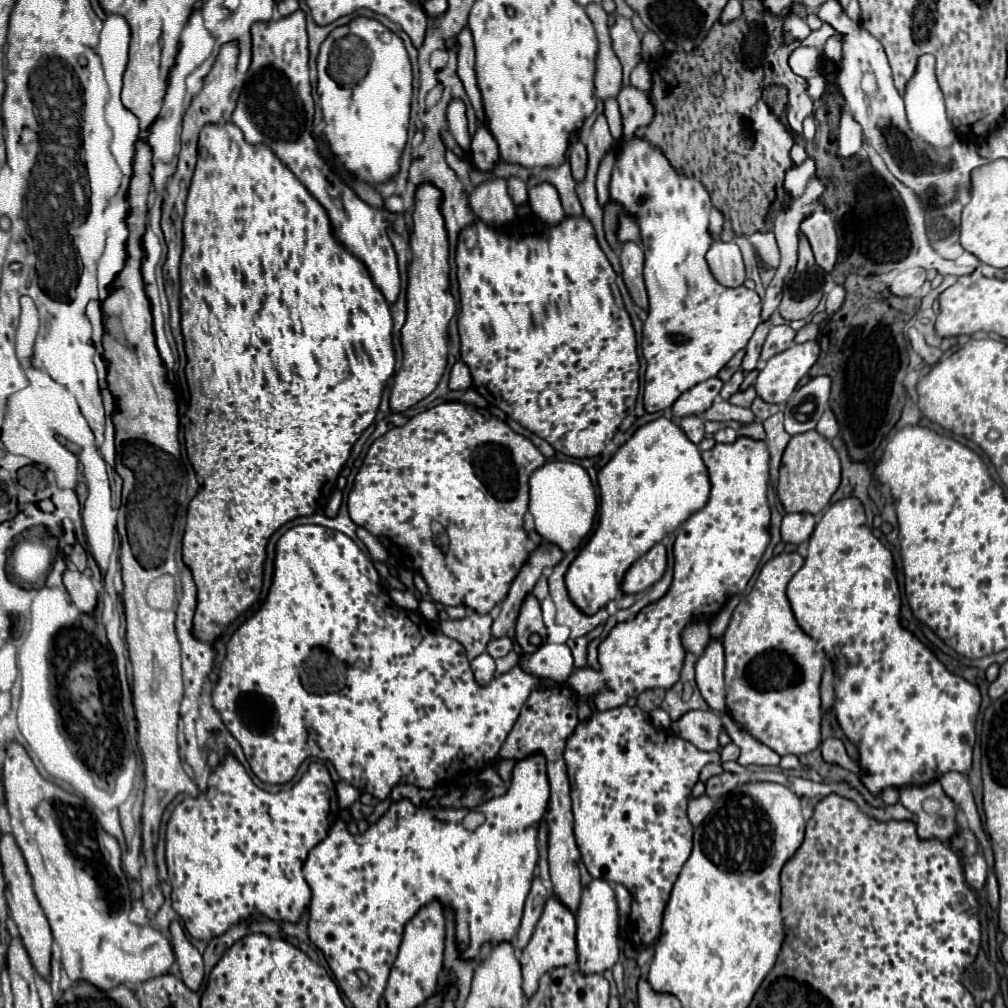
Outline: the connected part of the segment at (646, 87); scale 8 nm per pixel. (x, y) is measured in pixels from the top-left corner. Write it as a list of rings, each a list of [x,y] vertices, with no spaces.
[[[641,61],[633,71],[631,71],[631,85],[641,89],[641,91],[651,91],[651,71],[645,61]]]

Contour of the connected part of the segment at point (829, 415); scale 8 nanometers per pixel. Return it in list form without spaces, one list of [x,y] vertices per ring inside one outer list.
[[[827,409],[827,411],[823,413],[823,417],[821,417],[821,421],[817,423],[817,433],[821,433],[821,435],[827,437],[827,439],[833,439],[833,437],[839,433],[839,429],[837,429],[837,419],[833,417],[833,411],[831,411],[831,409]]]

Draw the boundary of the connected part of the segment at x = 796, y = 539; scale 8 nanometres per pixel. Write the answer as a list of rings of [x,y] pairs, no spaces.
[[[787,513],[781,523],[781,537],[787,543],[803,543],[815,529],[815,517],[809,513]]]

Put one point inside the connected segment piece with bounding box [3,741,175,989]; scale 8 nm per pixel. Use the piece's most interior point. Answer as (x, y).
(76, 867)

